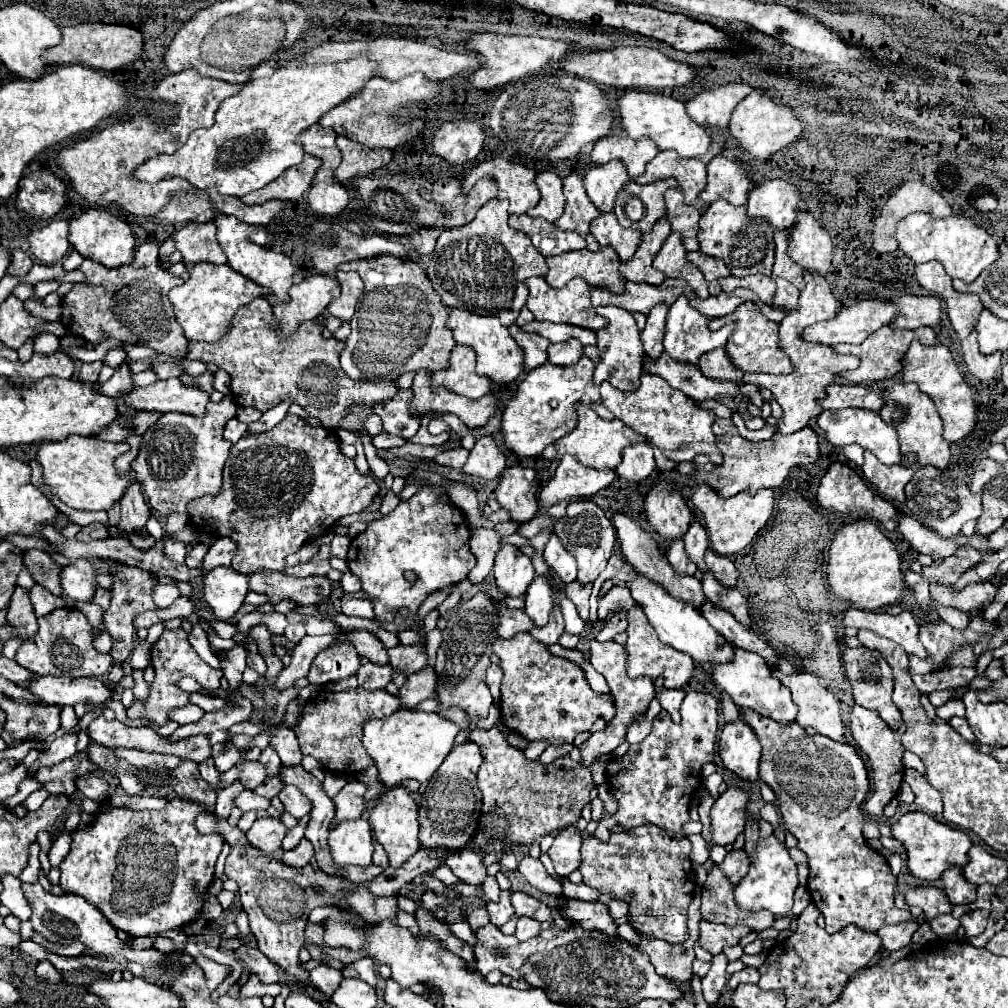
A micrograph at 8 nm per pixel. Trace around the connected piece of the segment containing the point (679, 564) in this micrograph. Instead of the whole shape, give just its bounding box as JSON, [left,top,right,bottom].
[667,540,697,576]

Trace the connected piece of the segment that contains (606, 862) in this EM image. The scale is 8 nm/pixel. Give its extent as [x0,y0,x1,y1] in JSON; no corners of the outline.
[579,824,695,944]

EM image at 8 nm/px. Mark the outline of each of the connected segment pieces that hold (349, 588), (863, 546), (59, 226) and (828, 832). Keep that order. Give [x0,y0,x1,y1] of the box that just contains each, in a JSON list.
[[340,572,359,594],[827,520,907,612],[29,220,69,266],[741,708,909,934]]

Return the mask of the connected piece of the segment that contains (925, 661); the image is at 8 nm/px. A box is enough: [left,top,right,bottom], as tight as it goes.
[909,610,995,674]

